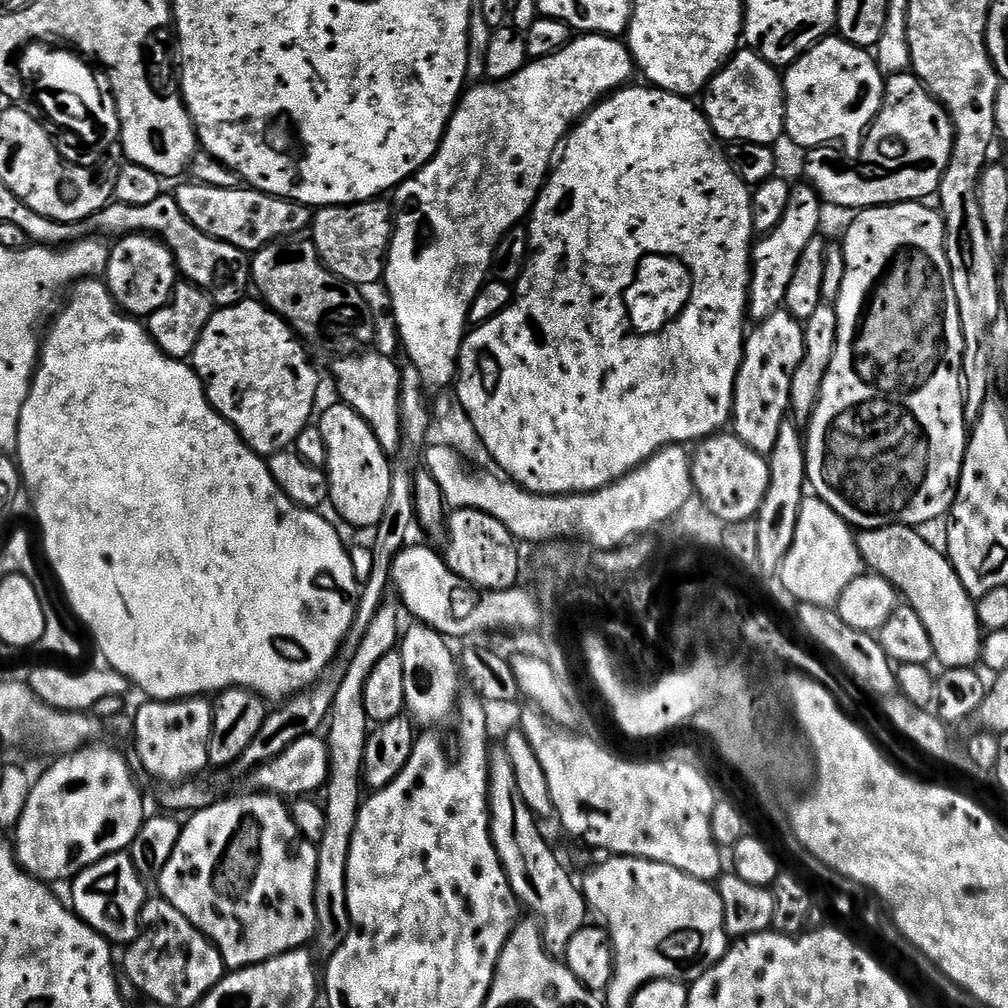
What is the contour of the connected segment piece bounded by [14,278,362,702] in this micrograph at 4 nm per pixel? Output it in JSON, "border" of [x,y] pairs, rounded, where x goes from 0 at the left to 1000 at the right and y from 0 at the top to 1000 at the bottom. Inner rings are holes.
{"border":[[[92,276],[78,279],[70,287],[69,293],[63,305],[59,307],[58,313],[51,318],[42,337],[40,359],[37,361],[36,371],[32,375],[32,386],[22,403],[22,415],[18,423],[18,438],[14,452],[18,457],[23,483],[26,488],[28,484],[29,490],[32,491],[32,500],[36,503],[36,516],[40,519],[41,530],[44,531],[44,548],[48,551],[48,556],[52,559],[52,563],[56,566],[61,581],[63,582],[63,591],[67,594],[68,601],[75,606],[76,613],[91,626],[91,631],[95,634],[95,643],[103,650],[102,658],[106,662],[112,663],[117,669],[124,671],[134,682],[136,679],[144,687],[142,689],[146,693],[185,694],[188,690],[205,691],[207,688],[217,688],[226,683],[246,683],[267,696],[281,696],[291,690],[297,690],[299,687],[307,686],[310,680],[324,668],[321,666],[324,665],[325,658],[332,653],[333,646],[338,646],[341,634],[349,624],[349,618],[353,612],[353,596],[356,595],[359,586],[359,580],[352,575],[346,541],[341,541],[341,536],[333,529],[332,522],[323,513],[317,512],[321,510],[309,504],[296,502],[278,485],[276,478],[272,478],[272,474],[268,470],[265,455],[252,448],[250,443],[234,430],[232,422],[224,415],[217,413],[212,402],[206,398],[206,388],[202,386],[202,379],[189,360],[174,357],[164,351],[152,339],[146,324],[136,314],[128,313],[127,311],[119,309],[119,305],[113,300],[107,283],[103,281],[102,277]]]}

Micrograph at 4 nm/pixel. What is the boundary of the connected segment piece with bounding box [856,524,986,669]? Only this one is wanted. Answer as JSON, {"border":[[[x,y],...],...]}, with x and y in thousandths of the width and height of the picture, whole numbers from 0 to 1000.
{"border":[[[899,520],[858,524],[850,531],[849,541],[858,564],[883,576],[890,588],[901,594],[900,602],[915,613],[915,621],[923,629],[925,650],[934,664],[971,660],[978,628],[970,617],[968,595],[954,581],[954,573],[950,573],[939,551],[934,545],[932,548],[913,528],[916,527]]]}

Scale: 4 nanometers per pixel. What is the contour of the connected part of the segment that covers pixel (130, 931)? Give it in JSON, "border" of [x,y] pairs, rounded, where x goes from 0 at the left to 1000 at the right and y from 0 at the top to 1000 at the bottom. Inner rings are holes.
{"border":[[[118,845],[112,849],[101,851],[97,855],[93,855],[93,859],[89,859],[85,863],[81,863],[70,874],[71,893],[69,892],[69,900],[80,913],[84,913],[86,917],[97,927],[104,929],[112,938],[126,938],[132,937],[139,929],[139,908],[141,907],[141,899],[144,893],[148,892],[149,885],[146,885],[145,874],[139,870],[137,863],[133,859],[130,848],[127,845]]]}

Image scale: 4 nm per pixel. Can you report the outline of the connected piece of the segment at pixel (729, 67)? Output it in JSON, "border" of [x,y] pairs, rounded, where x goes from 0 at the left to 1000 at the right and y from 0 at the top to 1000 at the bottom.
{"border":[[[735,47],[726,59],[718,64],[718,68],[702,82],[696,92],[696,110],[704,121],[706,130],[715,140],[725,141],[752,141],[763,145],[769,144],[773,135],[779,134],[778,130],[778,80],[775,72],[767,64],[762,63],[754,57],[754,53],[747,52],[745,48]]]}

